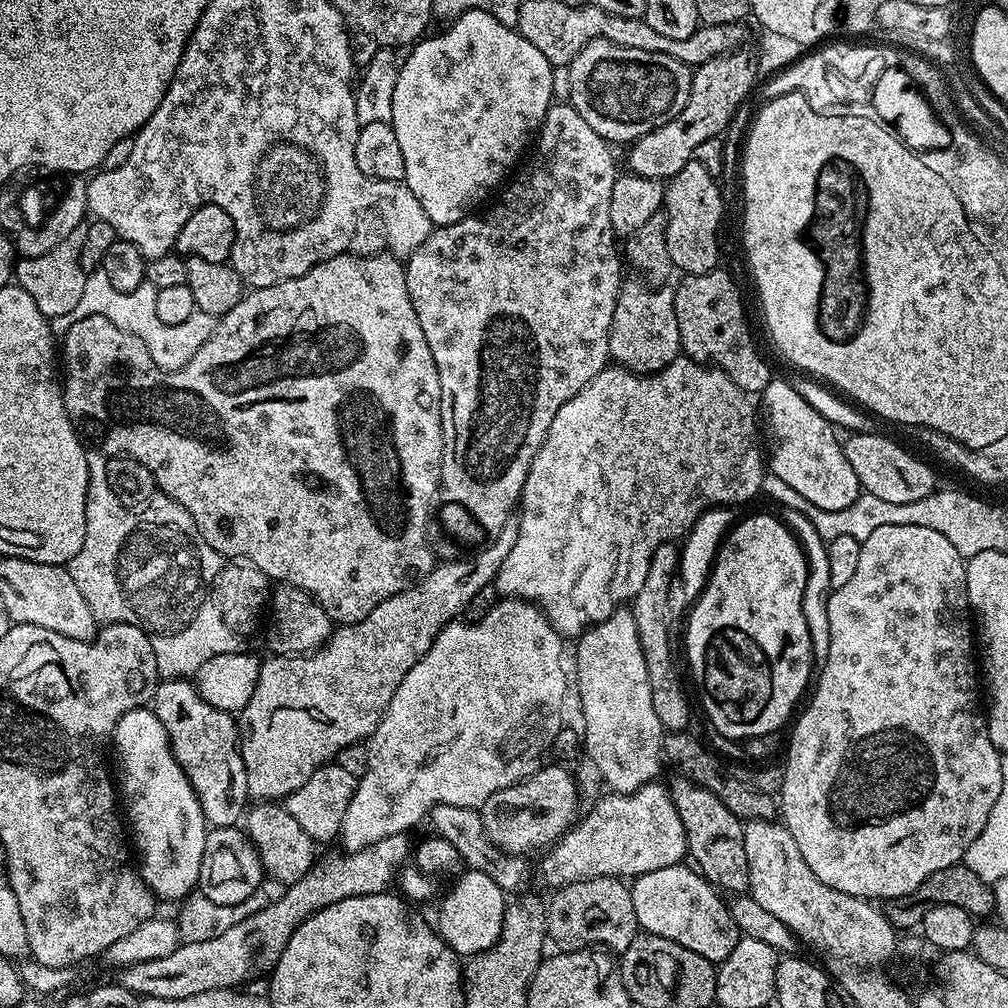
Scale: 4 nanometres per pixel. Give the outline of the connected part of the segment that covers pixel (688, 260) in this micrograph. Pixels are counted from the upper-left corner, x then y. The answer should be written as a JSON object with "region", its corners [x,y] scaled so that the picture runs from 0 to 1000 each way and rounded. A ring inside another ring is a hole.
{"region":[[[688,158],[673,169],[663,180],[659,188],[658,212],[661,216],[659,231],[661,232],[661,248],[665,248],[665,260],[668,267],[676,271],[691,274],[711,269],[714,258],[714,238],[710,233],[714,230],[714,217],[718,214],[718,194],[714,191],[711,176],[706,175],[699,165]]]}

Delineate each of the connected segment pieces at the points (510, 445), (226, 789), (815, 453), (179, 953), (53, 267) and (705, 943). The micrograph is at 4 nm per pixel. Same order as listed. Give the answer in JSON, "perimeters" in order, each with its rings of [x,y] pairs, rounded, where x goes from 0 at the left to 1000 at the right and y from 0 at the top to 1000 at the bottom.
{"perimeters":[[[[550,101],[540,114],[540,122],[536,124],[530,139],[531,147],[532,152],[529,153],[528,160],[524,164],[521,162],[511,172],[512,180],[510,175],[507,182],[499,188],[501,190],[489,206],[465,212],[449,222],[430,225],[423,240],[419,240],[419,244],[415,244],[415,248],[411,248],[401,262],[403,288],[415,312],[419,331],[423,331],[423,343],[427,343],[427,351],[431,351],[431,363],[435,367],[437,380],[438,458],[435,492],[438,497],[454,499],[461,503],[469,512],[469,517],[473,519],[477,529],[484,531],[485,528],[485,533],[488,534],[495,532],[498,522],[502,522],[502,518],[509,515],[516,499],[516,487],[520,485],[522,470],[526,466],[530,450],[534,450],[538,438],[544,433],[546,419],[550,419],[550,411],[554,411],[554,407],[558,407],[558,403],[562,403],[562,399],[565,399],[565,395],[569,395],[569,391],[573,391],[573,387],[577,387],[577,383],[581,383],[585,375],[593,372],[598,365],[604,364],[605,323],[617,281],[617,254],[613,249],[613,242],[611,246],[611,229],[605,224],[605,192],[609,188],[613,168],[611,159],[603,148],[606,147],[604,140],[599,139],[593,129],[588,129],[581,117],[577,117],[577,113],[567,107],[566,102]]],[[[187,673],[160,674],[151,689],[149,701],[157,716],[165,722],[173,752],[181,760],[200,800],[203,814],[212,821],[237,818],[248,791],[244,764],[238,751],[235,711],[208,700],[208,696],[200,693],[193,678]]],[[[767,375],[752,397],[756,406],[756,421],[762,424],[762,440],[766,443],[766,456],[764,452],[764,468],[776,474],[787,486],[792,486],[802,499],[807,499],[813,506],[833,507],[843,502],[855,489],[851,470],[839,458],[839,450],[834,438],[829,438],[830,426],[822,421],[821,417],[808,403],[804,403],[802,393],[794,390],[786,381],[774,375]]],[[[404,828],[387,829],[377,835],[363,837],[354,845],[341,845],[337,849],[325,849],[310,858],[307,865],[296,875],[285,878],[274,894],[263,896],[260,903],[240,911],[232,919],[220,923],[207,933],[197,933],[188,937],[180,936],[165,950],[149,954],[128,956],[117,968],[117,974],[125,982],[134,984],[136,989],[152,988],[180,992],[201,984],[234,982],[253,960],[269,962],[273,960],[284,935],[315,903],[339,891],[351,891],[363,887],[384,885],[396,870],[397,862],[407,852]]],[[[78,222],[66,236],[62,236],[54,248],[47,252],[38,252],[38,256],[20,256],[14,262],[14,278],[30,296],[43,313],[49,315],[69,312],[73,304],[81,297],[81,288],[85,288],[87,271],[81,268],[81,240],[85,237],[87,222]]],[[[682,856],[645,863],[630,870],[625,880],[629,891],[629,907],[633,907],[638,924],[665,931],[665,935],[673,935],[673,938],[681,938],[681,942],[688,942],[688,946],[696,946],[696,950],[707,954],[719,952],[734,934],[736,927],[726,914],[723,898],[714,894],[715,886]]]]}

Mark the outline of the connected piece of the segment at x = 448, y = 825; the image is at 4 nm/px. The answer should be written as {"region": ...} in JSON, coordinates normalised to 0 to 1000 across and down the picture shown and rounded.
{"region":[[[432,798],[427,807],[428,813],[428,824],[438,830],[442,835],[446,835],[446,839],[450,839],[450,843],[454,843],[457,854],[467,864],[486,867],[486,871],[490,871],[490,875],[502,887],[512,887],[519,882],[516,880],[524,873],[524,857],[520,854],[523,852],[511,845],[499,845],[497,841],[490,839],[490,835],[486,835],[482,823],[478,819],[478,812],[473,803],[463,802],[462,800]]]}

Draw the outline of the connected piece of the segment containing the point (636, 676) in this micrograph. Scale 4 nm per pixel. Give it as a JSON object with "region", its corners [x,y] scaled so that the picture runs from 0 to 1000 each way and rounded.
{"region":[[[616,601],[611,604],[609,609],[605,609],[605,613],[601,613],[597,617],[593,617],[592,619],[588,619],[587,622],[582,623],[580,627],[575,628],[573,634],[570,636],[571,639],[571,675],[569,671],[569,683],[575,686],[575,706],[579,709],[579,722],[577,721],[577,742],[578,745],[585,751],[589,752],[589,756],[593,756],[593,764],[597,764],[597,772],[599,773],[600,779],[608,786],[628,786],[629,784],[633,784],[638,780],[638,778],[643,778],[647,775],[650,775],[652,771],[655,769],[655,750],[657,754],[657,743],[661,738],[661,724],[655,719],[653,716],[653,708],[649,708],[649,696],[645,692],[645,673],[641,669],[641,653],[637,653],[637,641],[633,637],[633,621],[629,621],[629,613],[627,612],[626,606],[622,602]]]}

